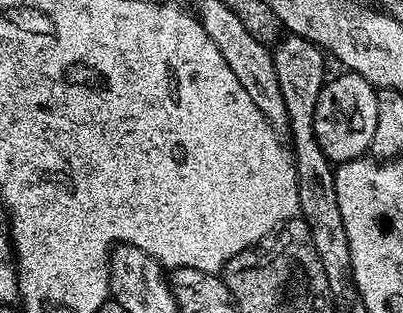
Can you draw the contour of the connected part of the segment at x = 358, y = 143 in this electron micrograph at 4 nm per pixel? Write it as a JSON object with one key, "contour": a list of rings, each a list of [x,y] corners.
{"contour":[[[340,73],[322,87],[315,105],[315,137],[329,162],[340,165],[360,159],[373,146],[377,124],[377,91],[367,80],[352,73]]]}

